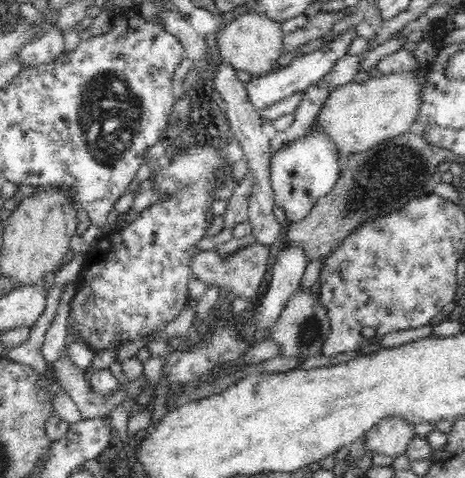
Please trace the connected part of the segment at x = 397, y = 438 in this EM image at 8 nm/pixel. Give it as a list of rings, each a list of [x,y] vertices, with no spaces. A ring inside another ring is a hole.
[[[385,418],[365,434],[365,454],[373,456],[375,453],[394,458],[403,456],[415,437],[414,431],[414,424],[403,418]]]

